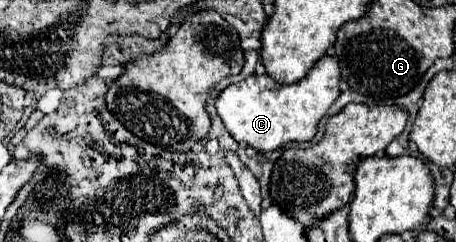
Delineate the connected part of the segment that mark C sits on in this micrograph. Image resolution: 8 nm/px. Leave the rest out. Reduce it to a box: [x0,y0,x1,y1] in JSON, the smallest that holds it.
[216,56,340,152]

